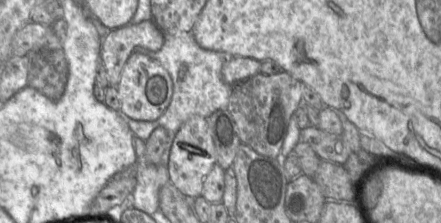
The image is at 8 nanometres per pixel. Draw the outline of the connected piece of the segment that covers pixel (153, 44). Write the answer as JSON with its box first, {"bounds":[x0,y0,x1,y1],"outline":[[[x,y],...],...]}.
{"bounds":[101,20,164,86],"outline":[[[152,20],[112,29],[101,47],[101,62],[107,71],[109,86],[117,86],[122,69],[135,48],[156,52],[163,43],[164,34]]]}

